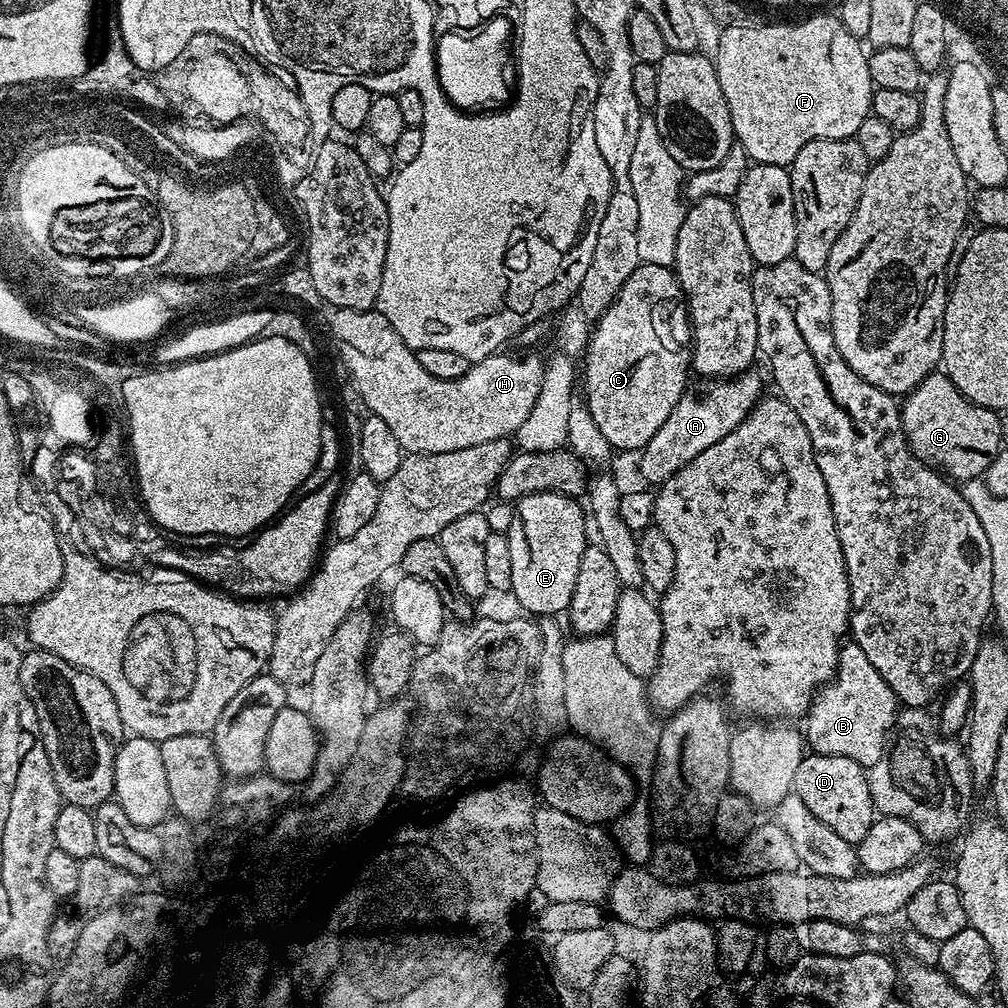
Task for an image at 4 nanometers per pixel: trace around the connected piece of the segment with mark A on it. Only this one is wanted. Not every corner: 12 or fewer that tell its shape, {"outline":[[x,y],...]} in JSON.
{"outline":[[756,370],[692,394],[639,453],[653,486],[722,442],[765,395]]}

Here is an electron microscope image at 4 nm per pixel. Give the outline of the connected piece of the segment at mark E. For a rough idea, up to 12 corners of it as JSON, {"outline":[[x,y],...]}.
{"outline":[[515,501],[510,592],[567,611],[588,545],[581,501]]}

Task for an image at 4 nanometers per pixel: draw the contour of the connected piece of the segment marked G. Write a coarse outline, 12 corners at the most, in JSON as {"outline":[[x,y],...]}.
{"outline":[[943,371],[903,397],[912,453],[956,482],[985,475],[1000,416]]}

